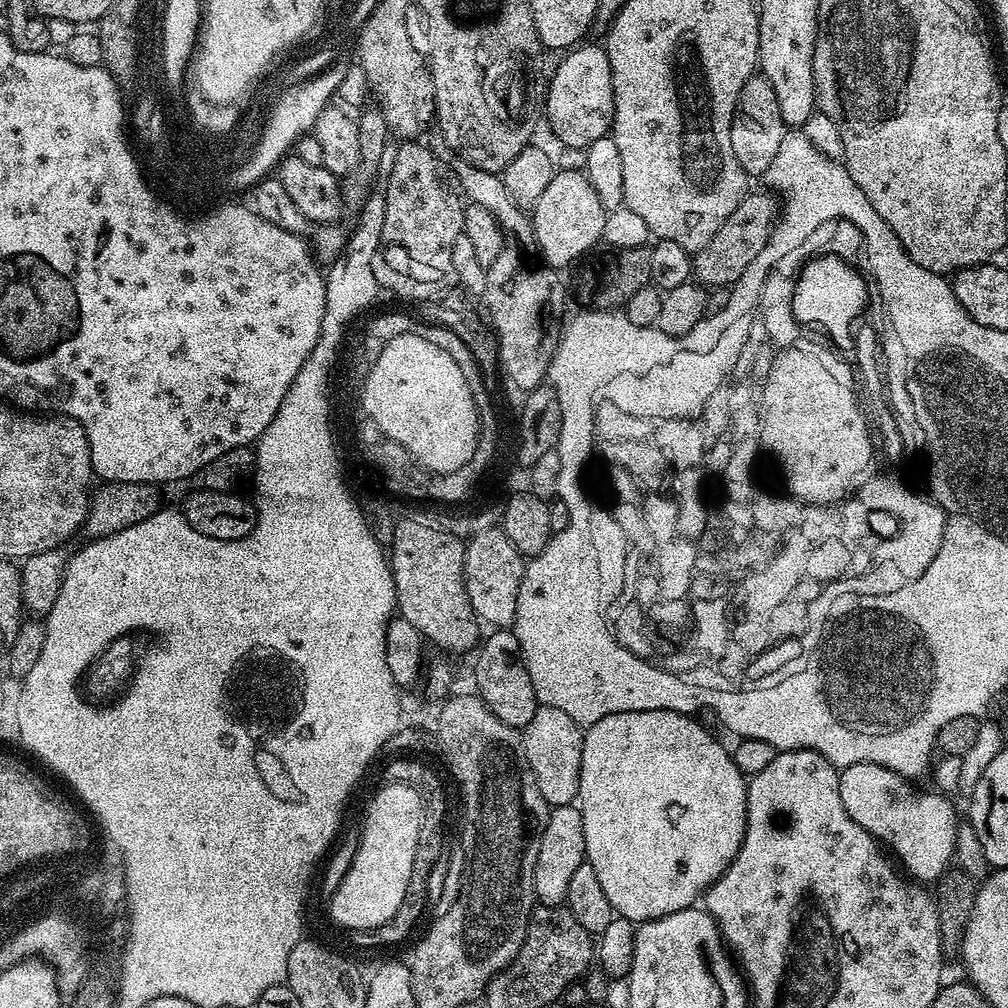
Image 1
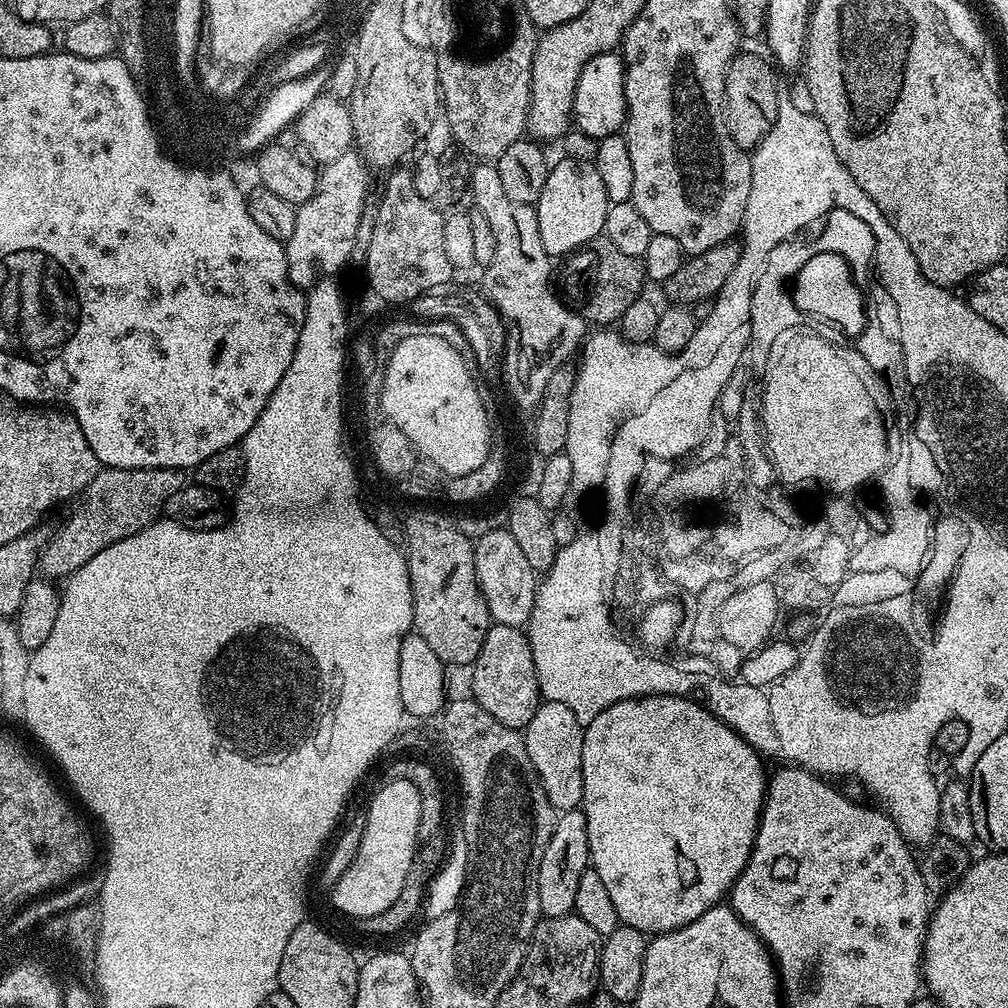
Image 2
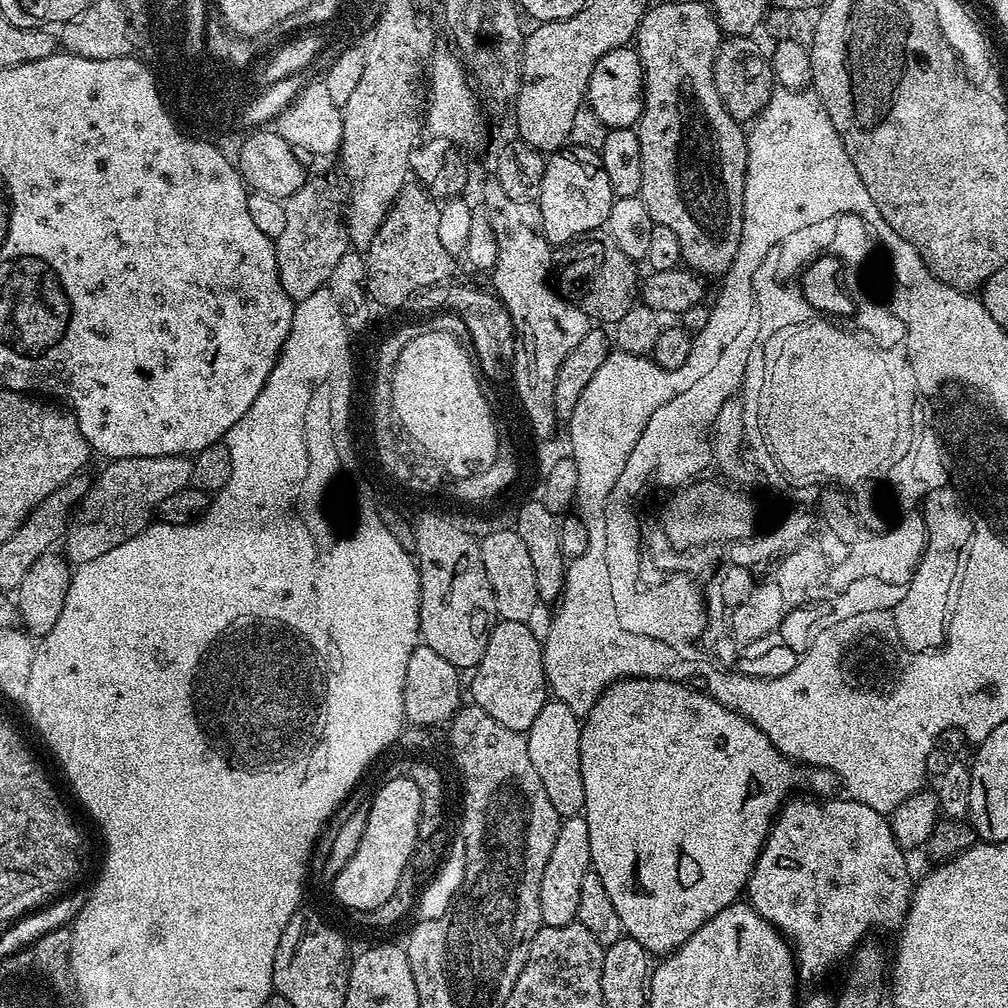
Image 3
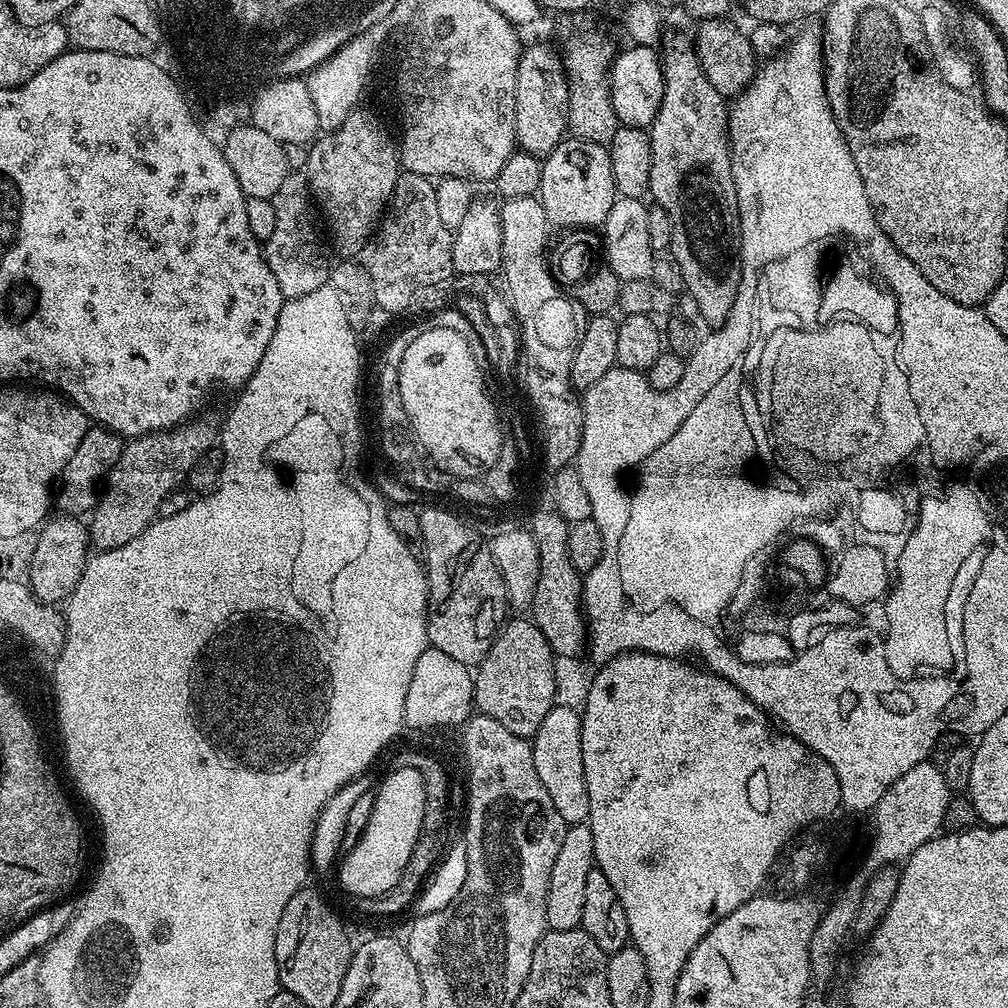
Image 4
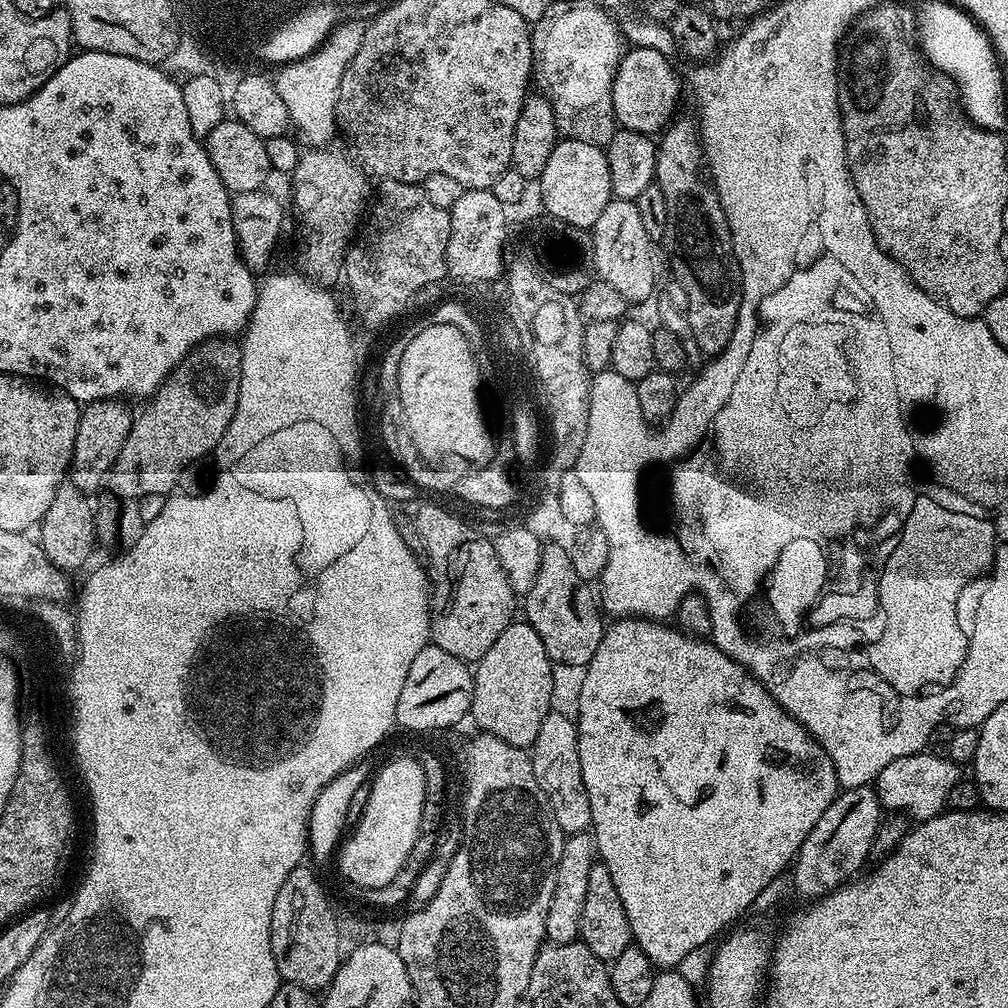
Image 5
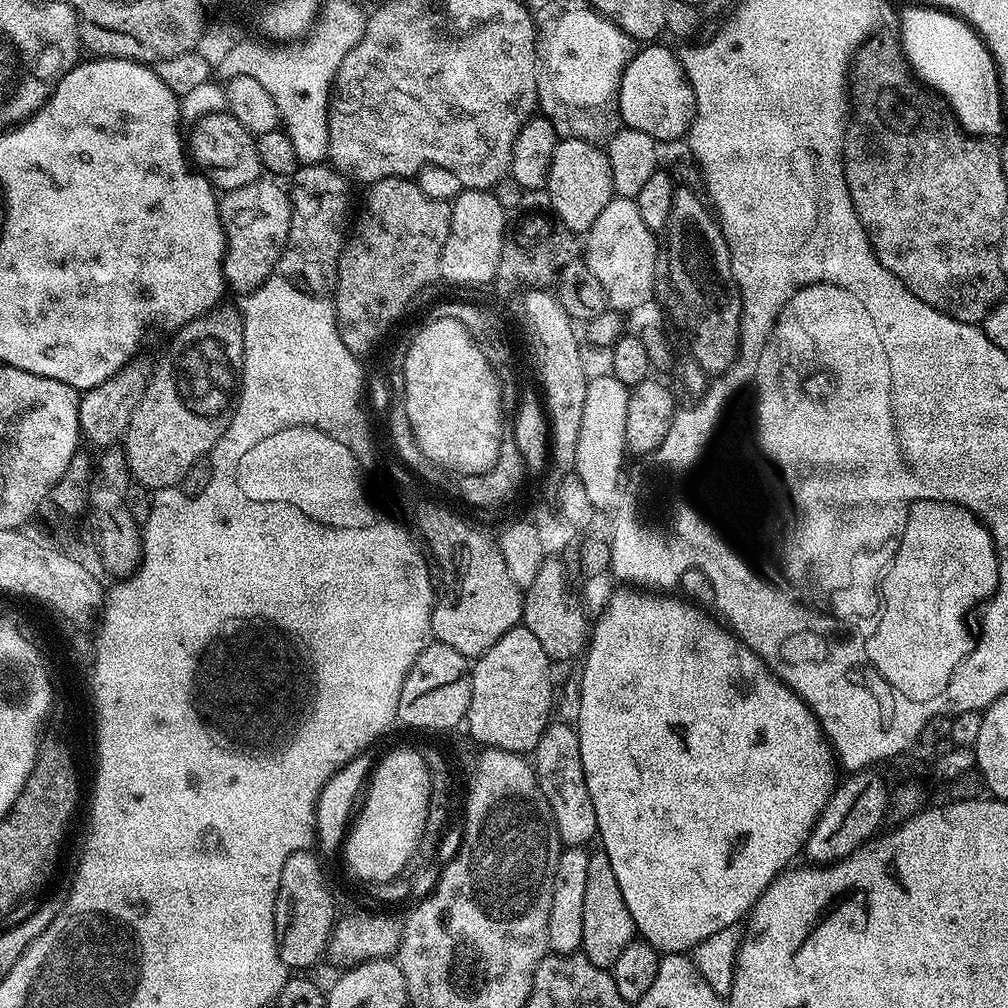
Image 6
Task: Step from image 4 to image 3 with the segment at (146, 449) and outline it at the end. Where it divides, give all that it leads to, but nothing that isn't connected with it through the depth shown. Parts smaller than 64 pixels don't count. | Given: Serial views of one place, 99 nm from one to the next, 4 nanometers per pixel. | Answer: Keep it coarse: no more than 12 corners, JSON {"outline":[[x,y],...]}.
{"outline":[[192,460],[105,463],[62,540],[73,565],[122,546],[192,483]]}

